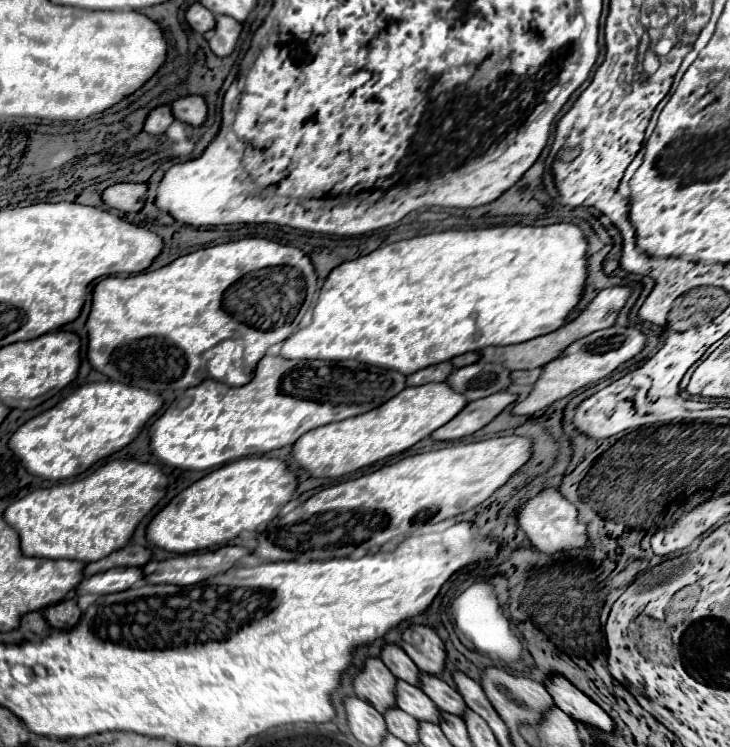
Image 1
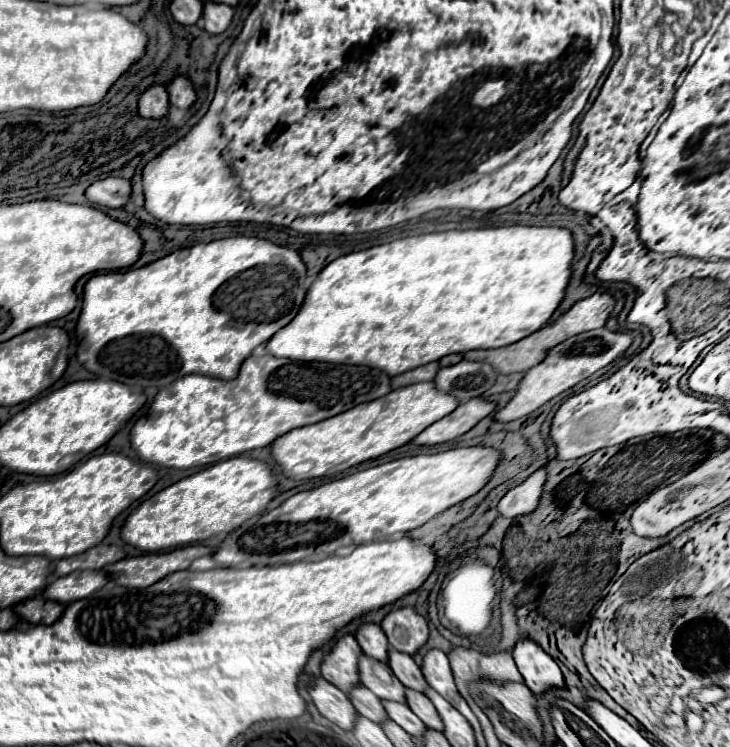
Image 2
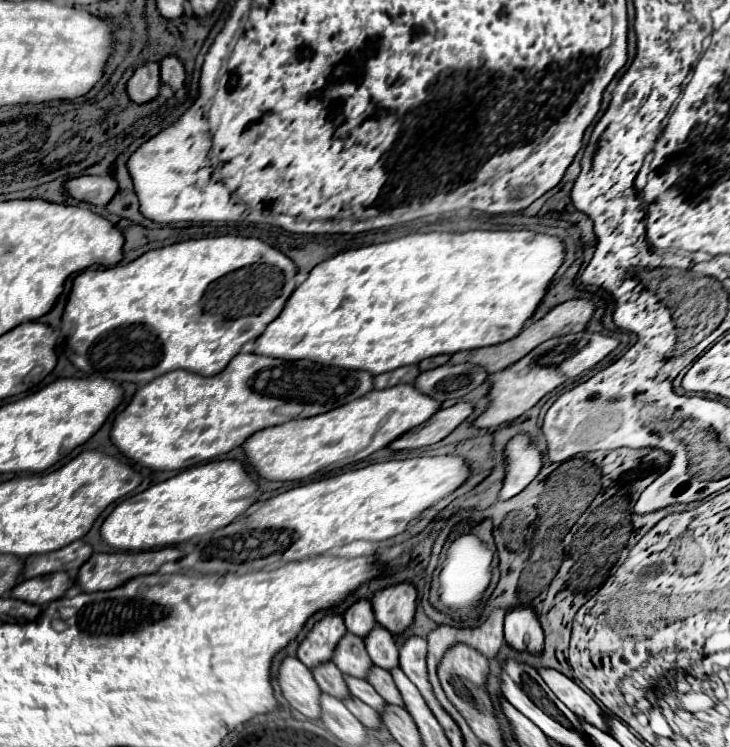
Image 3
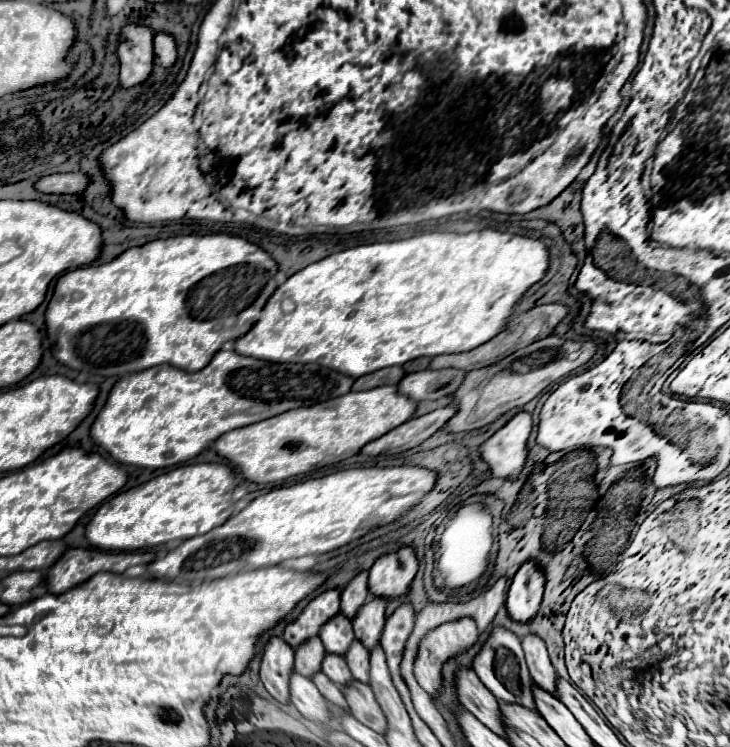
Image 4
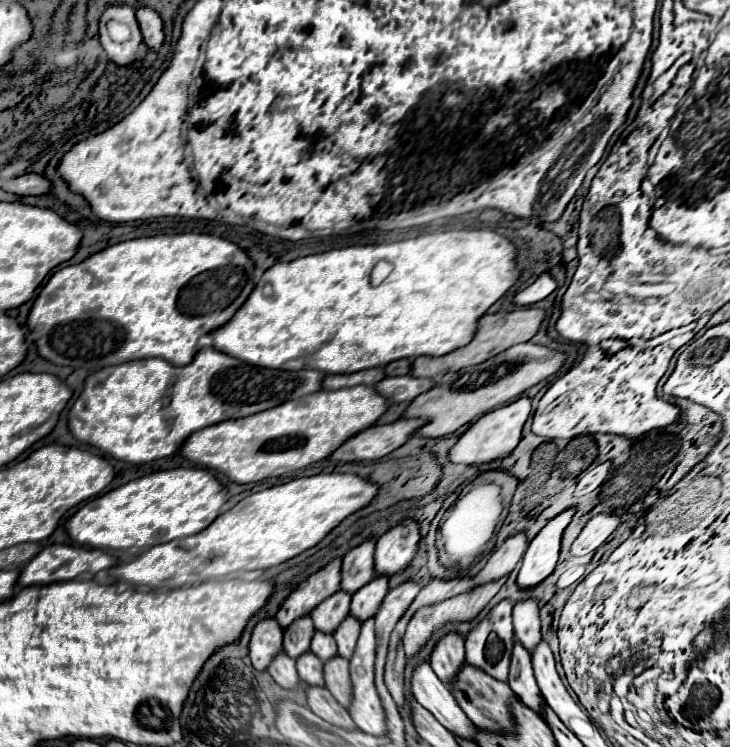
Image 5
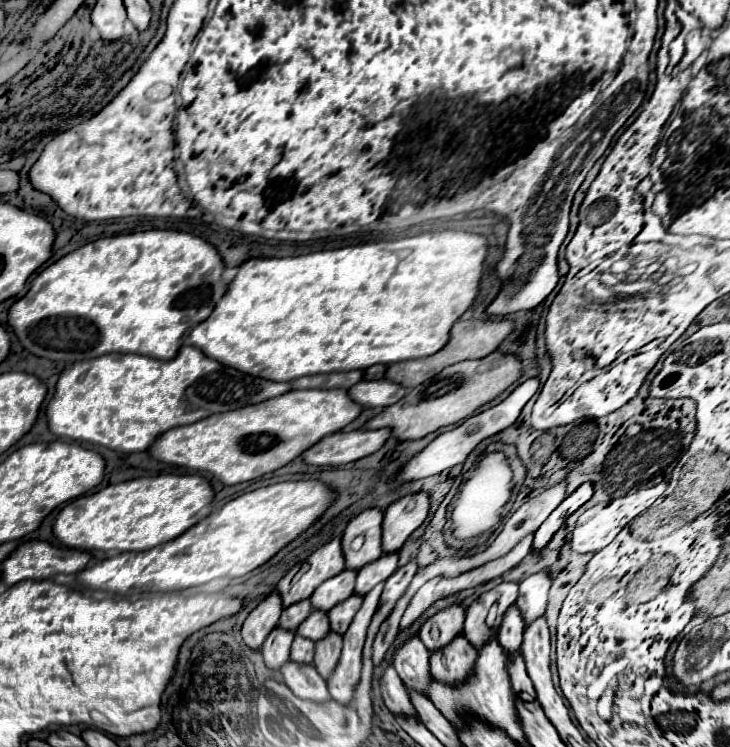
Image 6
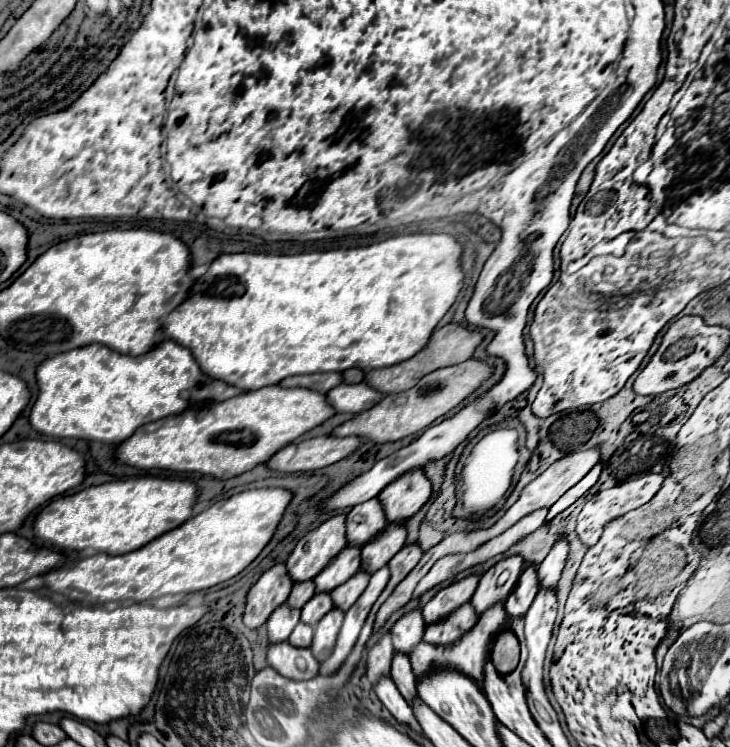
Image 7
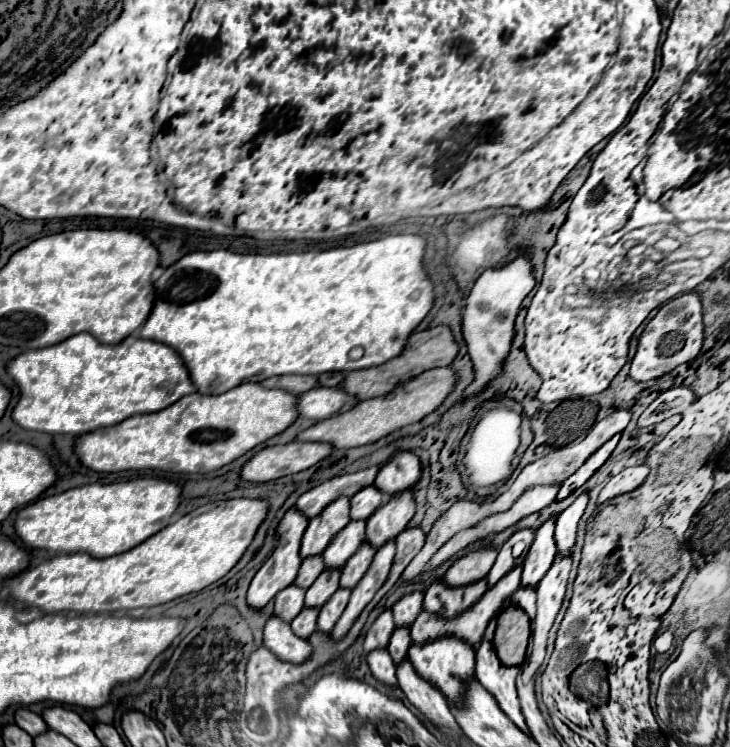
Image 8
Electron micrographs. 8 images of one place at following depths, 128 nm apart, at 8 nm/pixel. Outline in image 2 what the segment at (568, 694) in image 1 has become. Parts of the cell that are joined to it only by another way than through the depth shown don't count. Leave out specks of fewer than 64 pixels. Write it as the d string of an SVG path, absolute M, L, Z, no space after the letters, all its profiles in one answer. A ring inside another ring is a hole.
M532 638L516 640L512 646L512 658L532 692L544 694L552 686L564 686L558 664Z

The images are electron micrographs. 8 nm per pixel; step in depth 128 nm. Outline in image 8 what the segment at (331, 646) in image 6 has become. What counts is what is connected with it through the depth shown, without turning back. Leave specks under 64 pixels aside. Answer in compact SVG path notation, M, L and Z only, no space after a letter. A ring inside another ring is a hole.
M338 588L334 596L320 608L320 616L318 616L320 632L330 632L334 628L334 624L338 622L338 618L342 616L348 604L348 598L350 598L350 588Z

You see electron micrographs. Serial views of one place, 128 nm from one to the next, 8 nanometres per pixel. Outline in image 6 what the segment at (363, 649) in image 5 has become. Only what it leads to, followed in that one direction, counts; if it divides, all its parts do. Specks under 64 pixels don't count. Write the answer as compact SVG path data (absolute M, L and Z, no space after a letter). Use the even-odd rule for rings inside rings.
M380 582L366 594L360 610L356 612L354 620L350 622L350 626L344 634L344 648L342 648L340 660L326 680L330 696L342 704L348 704L354 696L354 686L360 678L362 646L364 646L364 638L366 638L366 628L372 620L372 614L378 608L382 588L384 588L384 582Z

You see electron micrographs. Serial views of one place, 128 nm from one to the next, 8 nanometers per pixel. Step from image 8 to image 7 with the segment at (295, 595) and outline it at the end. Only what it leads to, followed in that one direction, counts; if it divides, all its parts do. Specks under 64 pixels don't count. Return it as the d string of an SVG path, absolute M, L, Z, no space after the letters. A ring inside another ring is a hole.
M286 602L280 604L272 616L268 618L268 638L270 642L282 642L288 640L290 630L300 622L300 610L290 608Z

